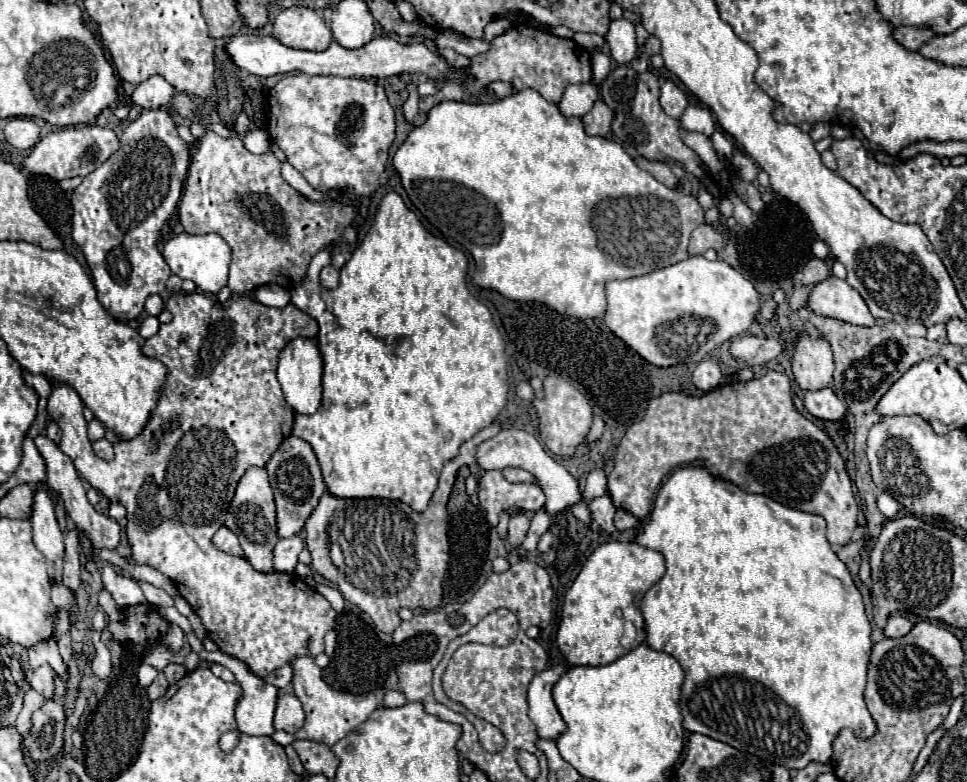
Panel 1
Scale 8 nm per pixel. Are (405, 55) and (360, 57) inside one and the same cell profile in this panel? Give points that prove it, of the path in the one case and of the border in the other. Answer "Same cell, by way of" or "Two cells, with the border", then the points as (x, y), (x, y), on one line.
Same cell, by way of (382, 67)

